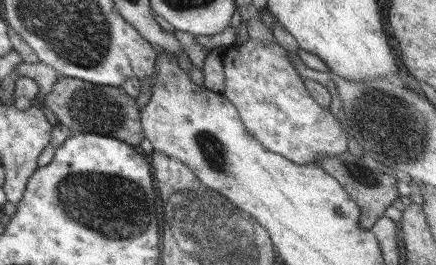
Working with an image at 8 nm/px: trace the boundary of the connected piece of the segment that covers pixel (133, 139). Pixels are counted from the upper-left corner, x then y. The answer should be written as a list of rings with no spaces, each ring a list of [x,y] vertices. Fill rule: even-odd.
[[[59,75],[52,91],[45,97],[45,104],[56,115],[58,123],[69,127],[74,133],[110,136],[137,148],[145,138],[141,125],[141,110],[138,109],[135,99],[129,96],[122,87],[98,85],[83,81],[83,79]]]

